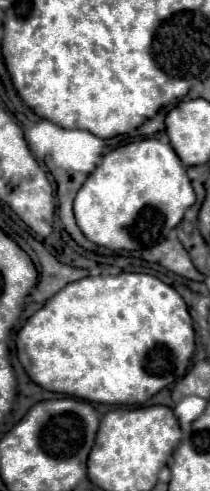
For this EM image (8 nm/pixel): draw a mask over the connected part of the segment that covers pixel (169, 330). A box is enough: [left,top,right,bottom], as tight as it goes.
[16,272,194,404]

